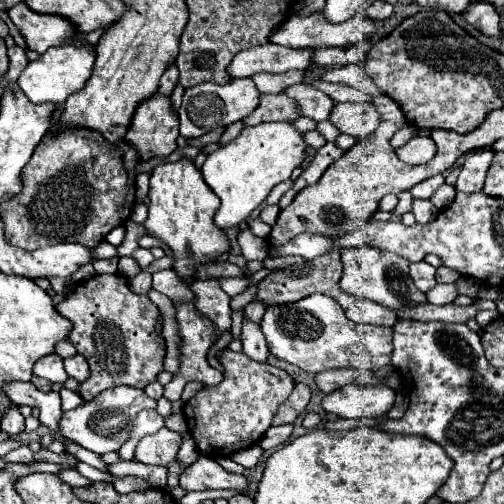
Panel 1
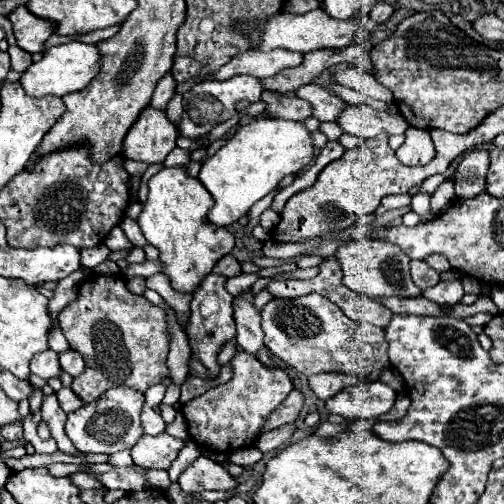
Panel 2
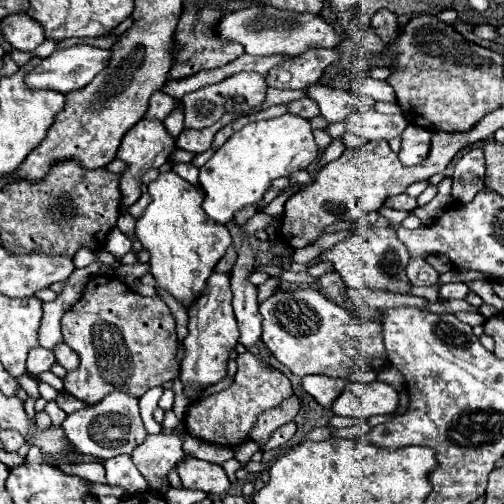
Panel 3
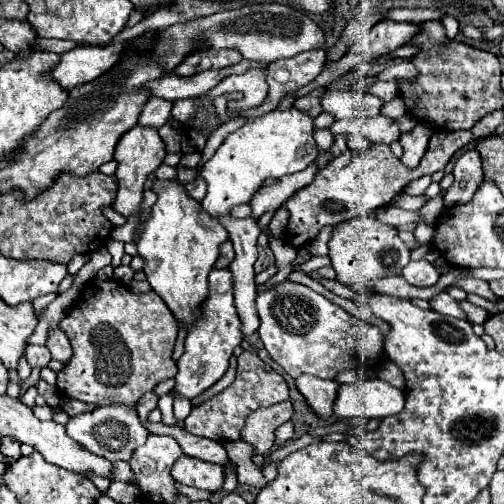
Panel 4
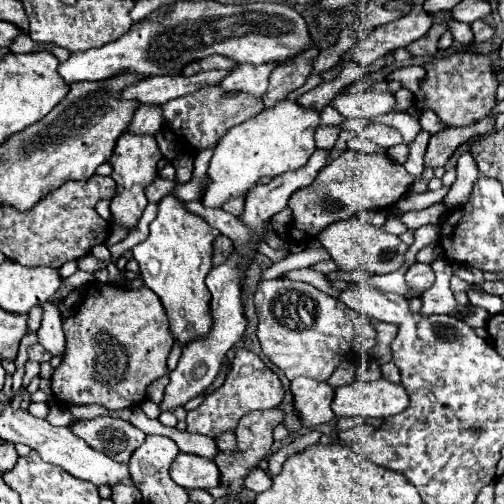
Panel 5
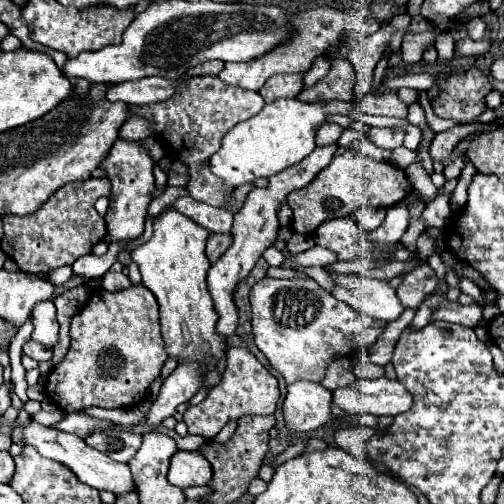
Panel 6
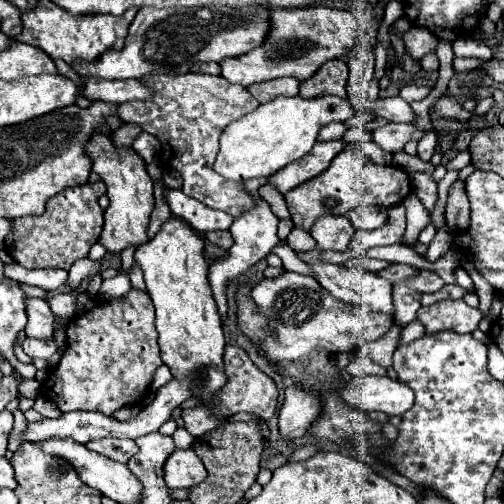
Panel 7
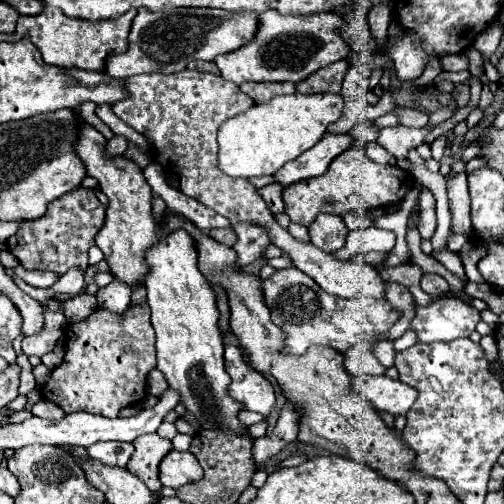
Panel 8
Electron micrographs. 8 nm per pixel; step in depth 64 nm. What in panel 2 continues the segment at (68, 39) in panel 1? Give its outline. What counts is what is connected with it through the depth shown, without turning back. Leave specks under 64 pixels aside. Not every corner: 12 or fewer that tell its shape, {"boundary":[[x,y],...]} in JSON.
{"boundary":[[16,8],[12,22],[16,44],[30,54],[42,52],[54,34],[48,20]]}

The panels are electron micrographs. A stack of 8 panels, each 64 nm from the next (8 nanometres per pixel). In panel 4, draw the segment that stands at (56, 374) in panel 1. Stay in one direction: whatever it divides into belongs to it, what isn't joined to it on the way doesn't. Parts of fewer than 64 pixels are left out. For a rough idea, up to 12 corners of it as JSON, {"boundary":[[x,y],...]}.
{"boundary":[[28,346],[30,366],[48,366],[52,360],[48,348]]}

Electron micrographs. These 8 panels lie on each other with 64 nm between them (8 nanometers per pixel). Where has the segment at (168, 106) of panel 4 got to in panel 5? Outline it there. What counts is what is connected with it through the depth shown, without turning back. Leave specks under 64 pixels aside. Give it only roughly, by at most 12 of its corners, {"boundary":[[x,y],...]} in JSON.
{"boundary":[[138,106],[126,132],[154,136],[162,128],[158,106]]}

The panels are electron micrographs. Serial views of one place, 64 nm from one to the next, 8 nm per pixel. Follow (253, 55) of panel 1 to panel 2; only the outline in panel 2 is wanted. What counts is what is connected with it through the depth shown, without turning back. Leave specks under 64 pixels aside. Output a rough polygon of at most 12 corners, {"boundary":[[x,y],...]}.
{"boundary":[[246,50],[202,80],[274,76],[298,66],[298,52]]}

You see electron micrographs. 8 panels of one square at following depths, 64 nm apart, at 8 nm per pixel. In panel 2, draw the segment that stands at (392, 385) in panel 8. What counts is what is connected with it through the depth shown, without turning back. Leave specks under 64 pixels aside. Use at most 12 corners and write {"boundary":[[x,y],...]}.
{"boundary":[[384,382],[348,386],[326,408],[348,420],[386,414],[396,392]]}

